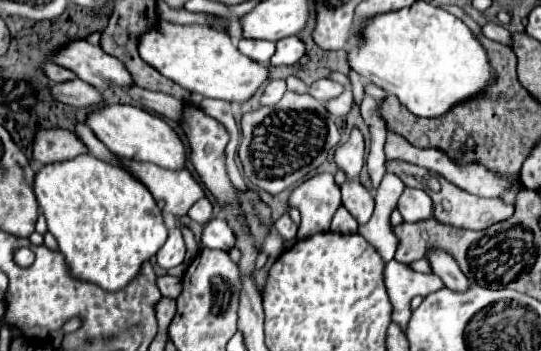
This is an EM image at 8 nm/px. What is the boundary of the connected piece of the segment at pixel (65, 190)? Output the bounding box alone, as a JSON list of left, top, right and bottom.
[33,153,167,291]

